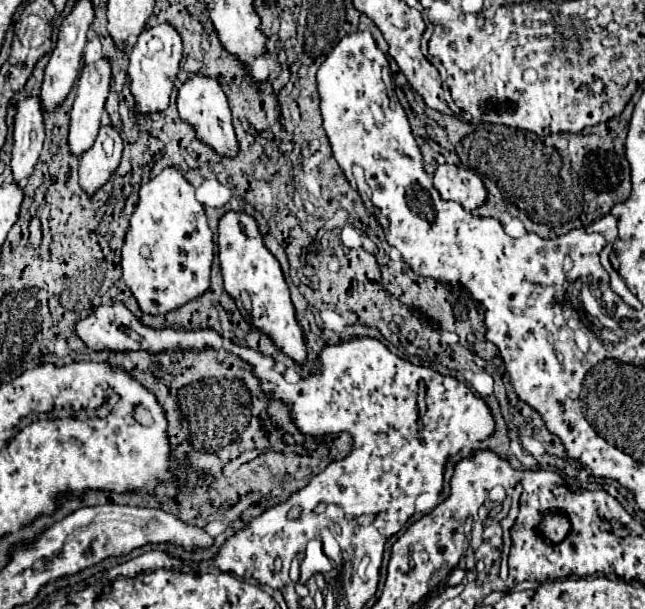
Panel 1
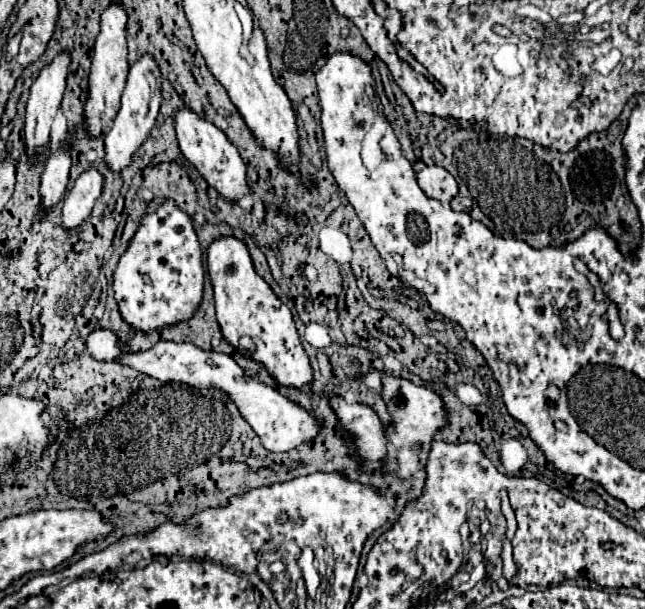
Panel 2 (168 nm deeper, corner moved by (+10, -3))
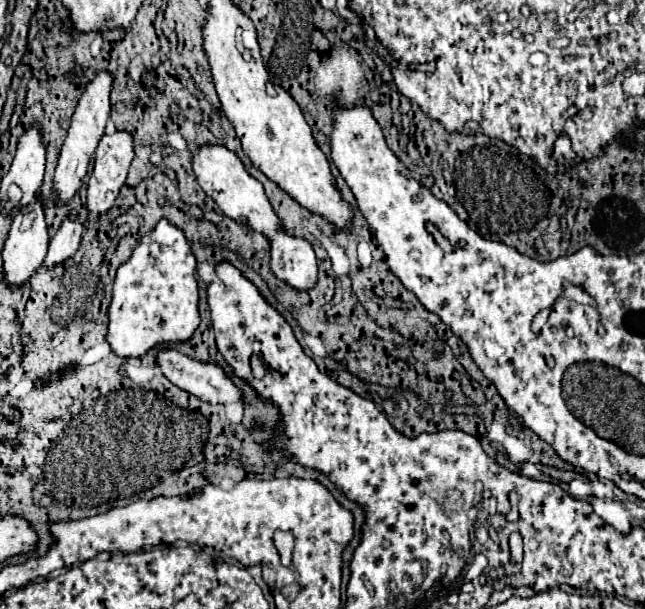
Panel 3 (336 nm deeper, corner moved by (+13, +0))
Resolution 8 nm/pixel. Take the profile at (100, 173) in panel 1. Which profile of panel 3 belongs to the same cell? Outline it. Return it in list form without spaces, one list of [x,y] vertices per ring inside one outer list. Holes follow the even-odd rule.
[[[66,215],[56,231],[56,235],[50,239],[48,255],[44,259],[44,265],[52,267],[58,263],[64,263],[68,257],[76,253],[80,247],[80,237],[82,237],[84,225],[78,221],[76,215]]]

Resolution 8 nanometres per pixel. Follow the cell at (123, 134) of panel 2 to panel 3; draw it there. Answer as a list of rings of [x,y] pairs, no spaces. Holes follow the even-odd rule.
[[[114,129],[112,133],[106,133],[100,139],[96,155],[94,155],[94,171],[92,171],[90,185],[88,185],[88,211],[90,211],[88,221],[90,223],[94,223],[102,213],[106,213],[114,205],[114,199],[126,181],[126,173],[128,173],[132,159],[134,159],[134,137],[132,137],[132,133]]]

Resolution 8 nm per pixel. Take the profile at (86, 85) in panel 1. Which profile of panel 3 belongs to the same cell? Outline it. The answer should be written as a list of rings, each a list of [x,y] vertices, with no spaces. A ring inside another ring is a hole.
[[[36,193],[36,199],[30,205],[20,207],[20,211],[16,213],[12,221],[12,229],[4,245],[4,253],[2,253],[4,255],[4,277],[10,285],[18,285],[30,279],[30,275],[40,267],[40,263],[46,257],[48,241],[50,237],[48,237],[48,227],[46,227],[46,217],[44,217],[42,193]]]

